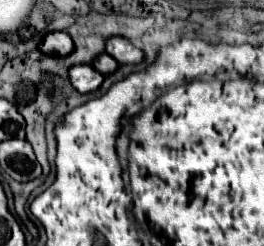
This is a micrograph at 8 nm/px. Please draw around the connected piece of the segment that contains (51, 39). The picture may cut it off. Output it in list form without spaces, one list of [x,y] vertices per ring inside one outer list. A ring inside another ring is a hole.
[[[48,32],[44,40],[38,44],[38,50],[42,54],[66,56],[72,50],[72,40],[70,36],[66,36],[66,32]]]

